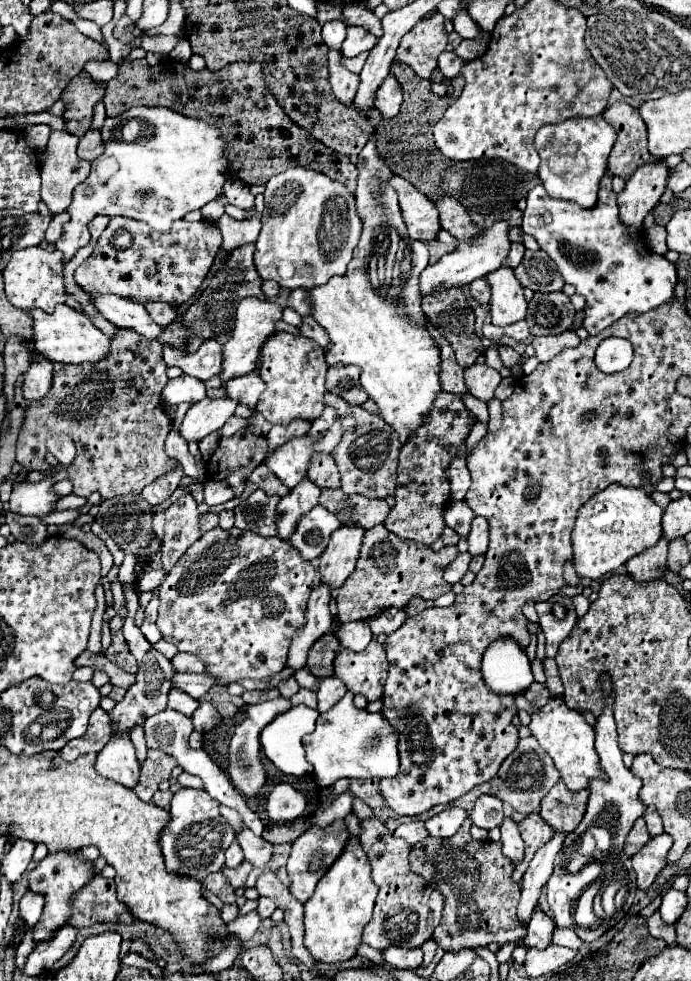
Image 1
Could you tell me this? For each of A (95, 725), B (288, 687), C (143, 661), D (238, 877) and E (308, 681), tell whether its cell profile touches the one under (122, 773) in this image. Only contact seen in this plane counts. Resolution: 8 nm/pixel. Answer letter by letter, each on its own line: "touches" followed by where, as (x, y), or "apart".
A: touches (105, 744)
B: apart
C: touches (121, 733)
D: apart
E: apart

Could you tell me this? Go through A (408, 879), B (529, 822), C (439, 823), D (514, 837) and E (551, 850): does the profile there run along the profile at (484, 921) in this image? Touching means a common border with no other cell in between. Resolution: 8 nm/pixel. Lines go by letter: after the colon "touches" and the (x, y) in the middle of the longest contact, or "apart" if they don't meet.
A: touches (431, 885)
B: touches (512, 878)
C: touches (449, 836)
D: touches (504, 855)
E: touches (517, 906)

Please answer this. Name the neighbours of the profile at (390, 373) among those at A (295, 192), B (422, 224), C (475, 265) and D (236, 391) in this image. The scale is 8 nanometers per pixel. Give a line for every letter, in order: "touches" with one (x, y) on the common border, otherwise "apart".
A: touches (353, 250)
B: touches (401, 212)
C: touches (418, 282)
D: apart

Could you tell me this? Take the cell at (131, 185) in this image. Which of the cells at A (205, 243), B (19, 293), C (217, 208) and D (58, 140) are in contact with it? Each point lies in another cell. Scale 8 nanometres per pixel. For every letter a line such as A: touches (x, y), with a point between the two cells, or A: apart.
A: touches (146, 222)
B: touches (62, 254)
C: touches (209, 202)
D: touches (78, 185)

